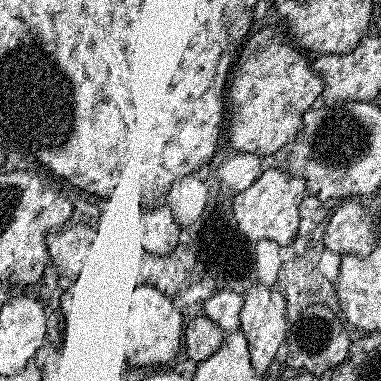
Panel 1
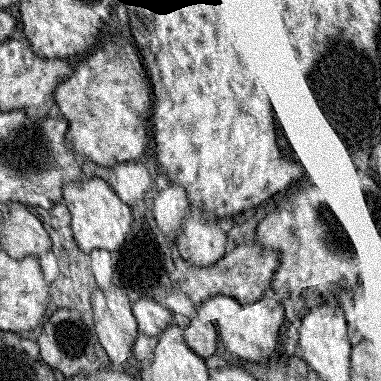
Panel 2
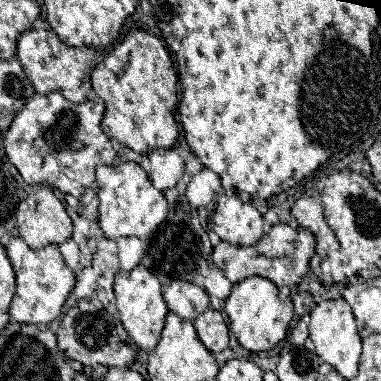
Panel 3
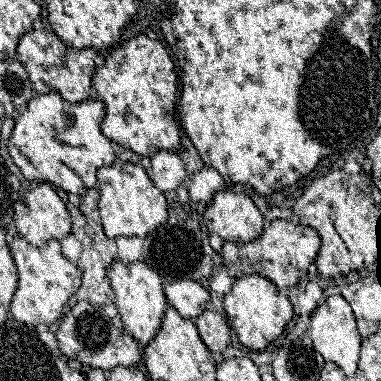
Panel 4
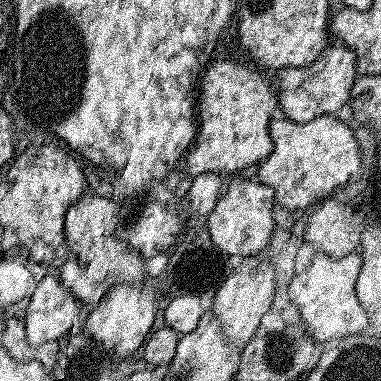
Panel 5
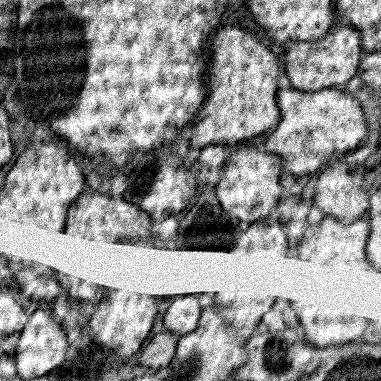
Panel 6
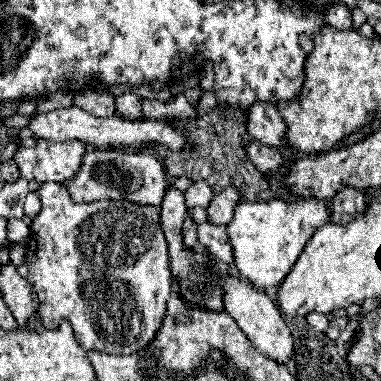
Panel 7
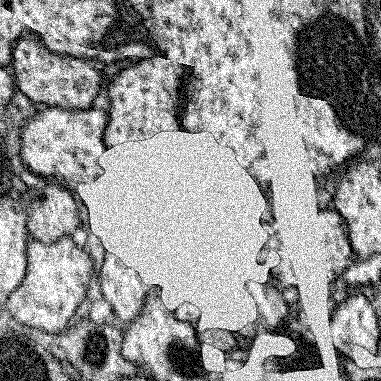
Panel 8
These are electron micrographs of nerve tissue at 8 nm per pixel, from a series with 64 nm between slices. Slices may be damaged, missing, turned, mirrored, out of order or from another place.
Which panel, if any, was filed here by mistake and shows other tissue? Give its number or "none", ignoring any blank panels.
7

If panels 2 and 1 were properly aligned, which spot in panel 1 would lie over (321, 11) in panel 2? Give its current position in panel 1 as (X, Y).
(48, 10)

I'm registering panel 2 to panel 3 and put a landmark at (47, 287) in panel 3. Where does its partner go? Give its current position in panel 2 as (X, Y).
(30, 295)

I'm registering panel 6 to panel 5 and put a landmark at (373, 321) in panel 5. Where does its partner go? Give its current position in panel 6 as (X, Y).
(371, 328)

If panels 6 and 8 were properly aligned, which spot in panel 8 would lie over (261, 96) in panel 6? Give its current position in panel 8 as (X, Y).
(123, 117)

